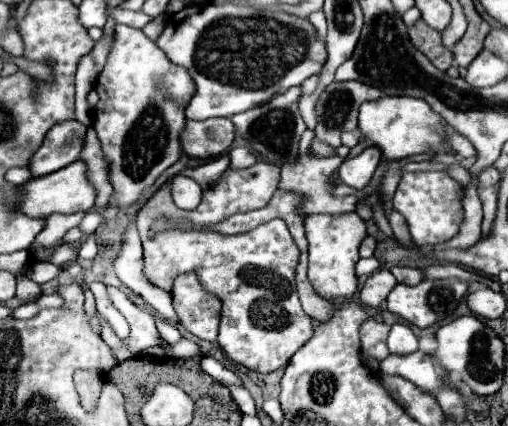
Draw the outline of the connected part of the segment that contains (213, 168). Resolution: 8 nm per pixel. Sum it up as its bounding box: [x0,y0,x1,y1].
[178,154,228,190]

